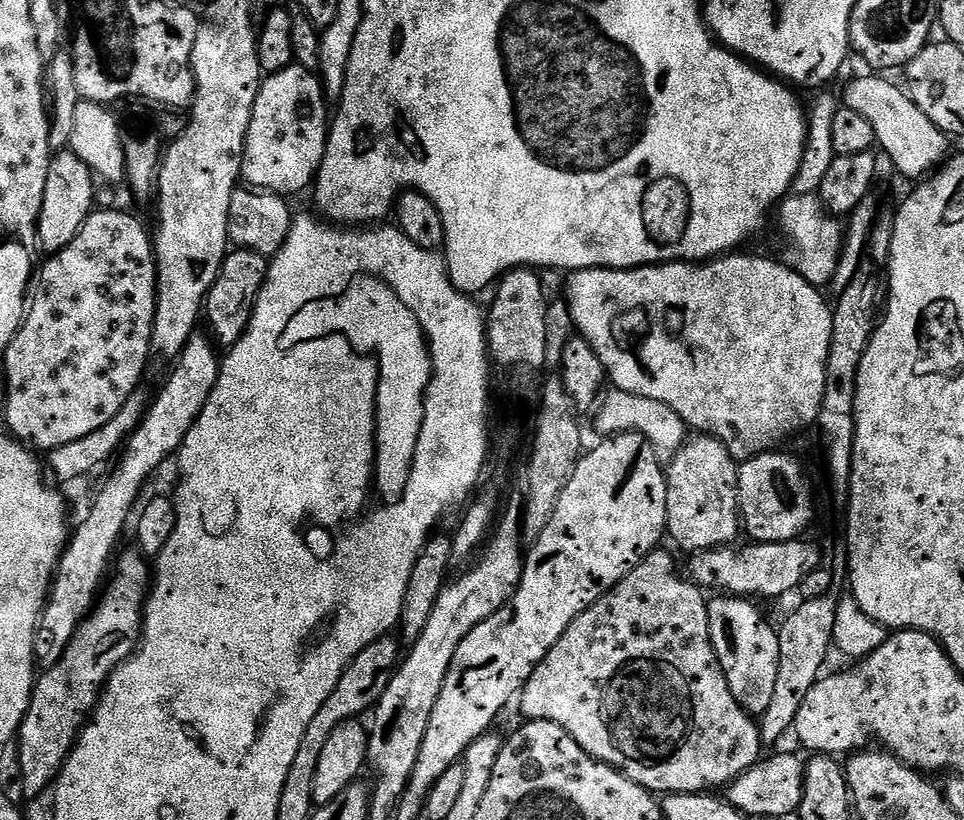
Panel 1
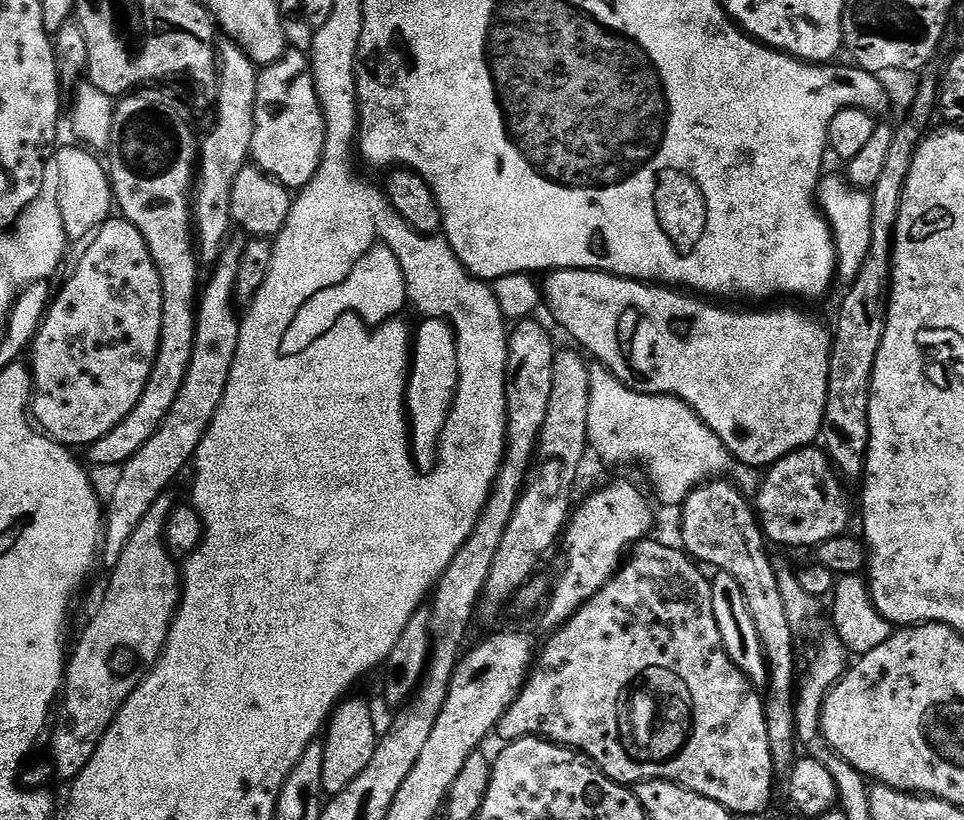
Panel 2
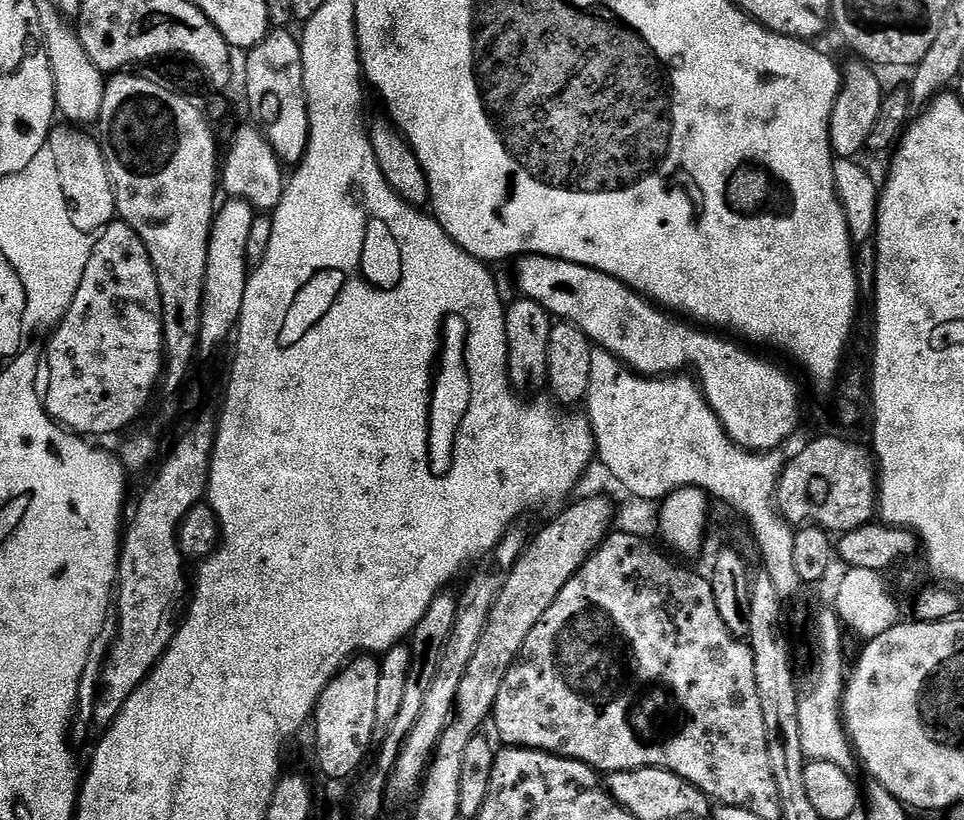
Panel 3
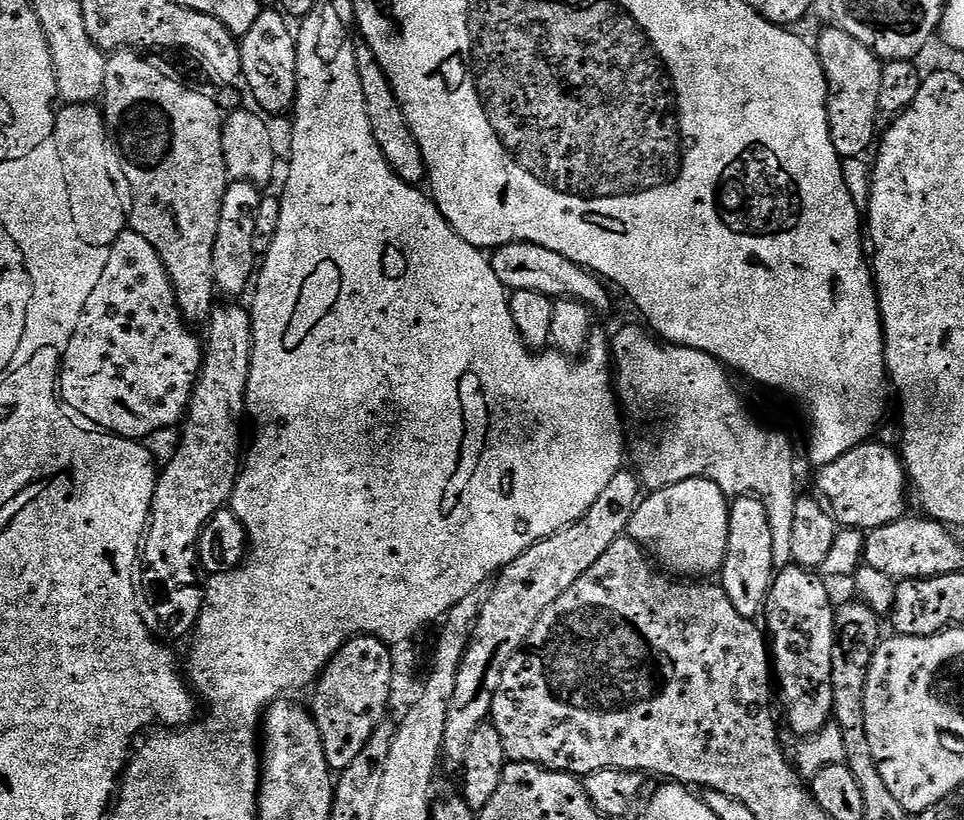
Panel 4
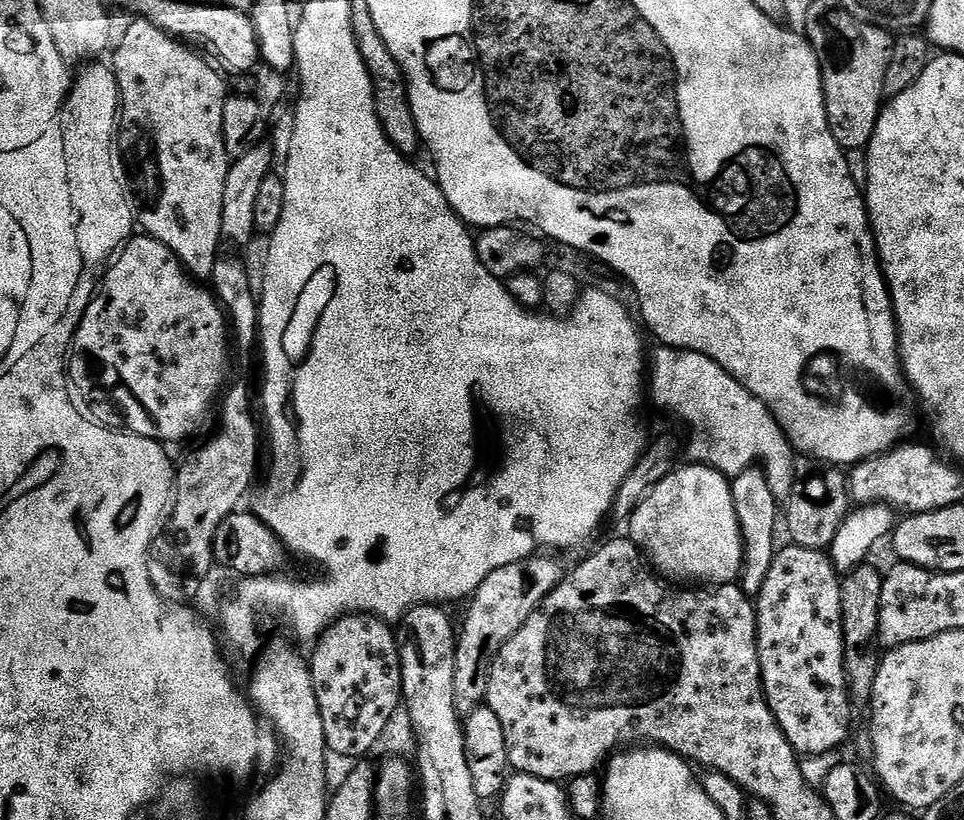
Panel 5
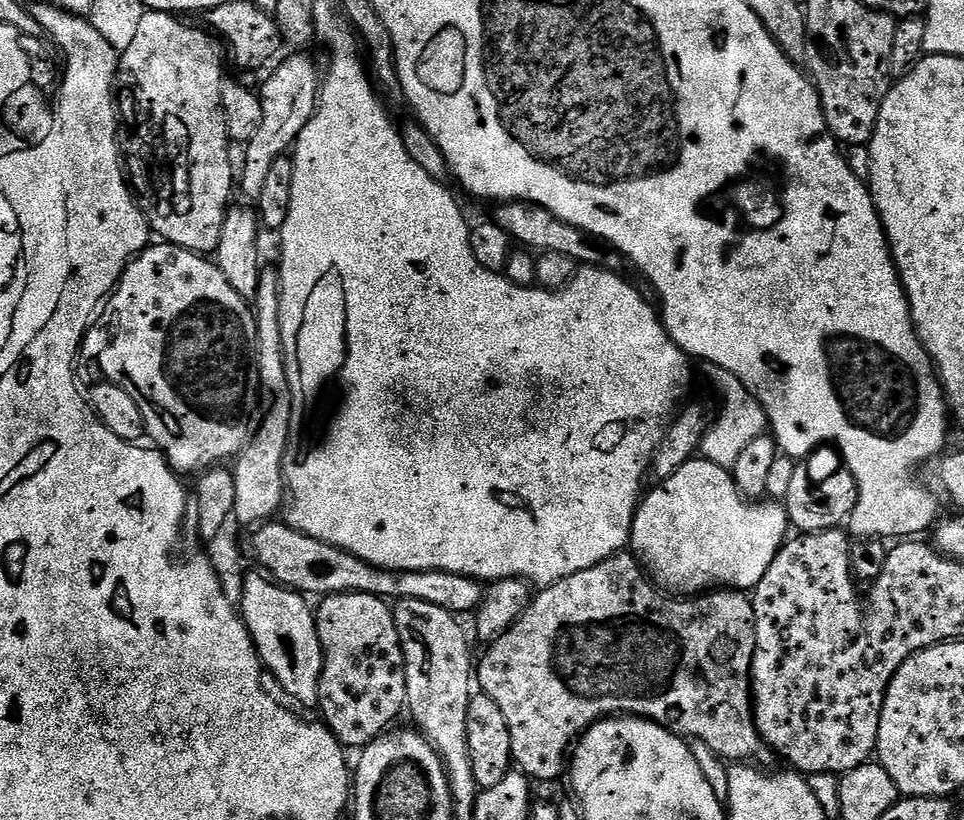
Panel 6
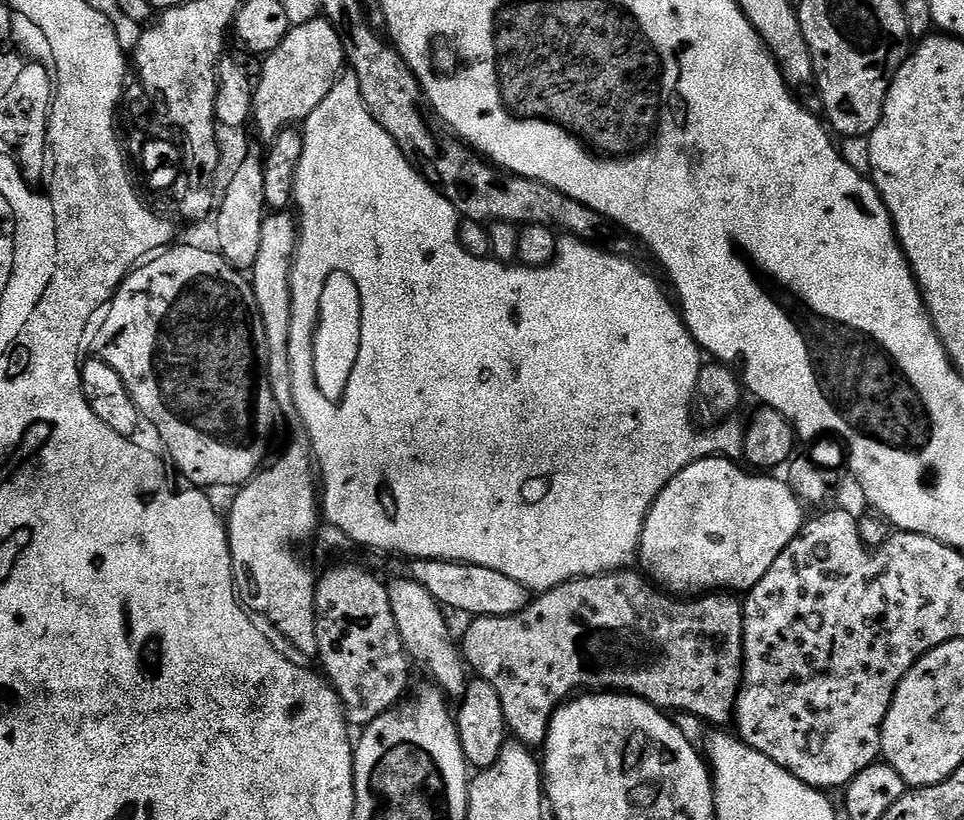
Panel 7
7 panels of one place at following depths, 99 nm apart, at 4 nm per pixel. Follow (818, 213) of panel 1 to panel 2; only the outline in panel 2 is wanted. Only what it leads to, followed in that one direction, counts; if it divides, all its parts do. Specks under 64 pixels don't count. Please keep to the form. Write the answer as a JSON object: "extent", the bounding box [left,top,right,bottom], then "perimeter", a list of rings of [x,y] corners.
{"extent":[816,175,874,282],"perimeter":[[[821,175],[820,186],[816,189],[816,203],[825,218],[828,225],[832,227],[832,240],[836,244],[836,275],[842,281],[851,282],[856,279],[859,272],[864,271],[864,264],[868,260],[870,250],[870,226],[874,222],[874,210],[872,209],[871,195],[863,188],[856,188],[855,185],[849,184],[843,175],[828,176]]]}

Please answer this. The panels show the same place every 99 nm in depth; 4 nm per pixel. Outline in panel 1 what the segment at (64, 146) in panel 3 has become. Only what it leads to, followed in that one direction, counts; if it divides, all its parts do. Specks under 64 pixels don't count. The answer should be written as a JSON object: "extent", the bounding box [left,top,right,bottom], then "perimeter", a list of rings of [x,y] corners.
{"extent":[37,150,94,255],"perimeter":[[[71,150],[59,151],[53,157],[47,174],[46,194],[43,195],[43,210],[37,224],[37,239],[42,252],[57,255],[77,236],[94,208],[93,181],[93,172]]]}

